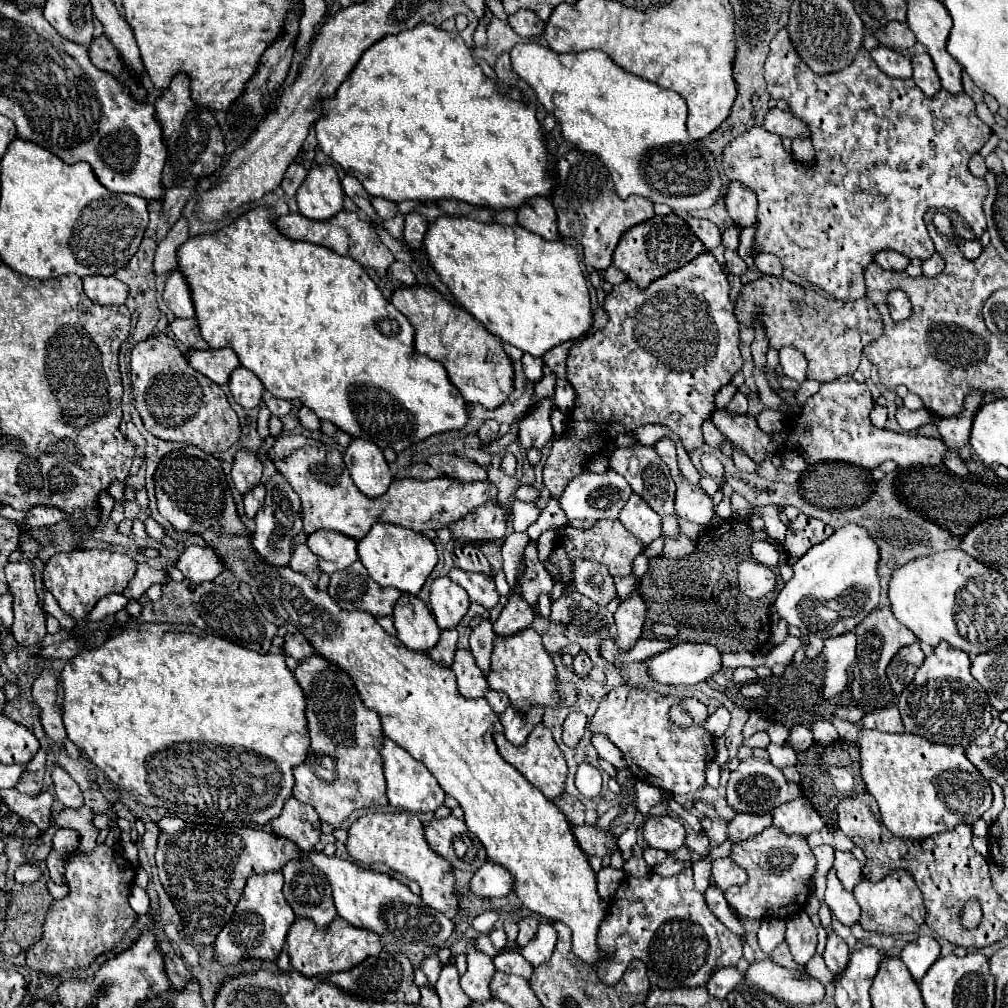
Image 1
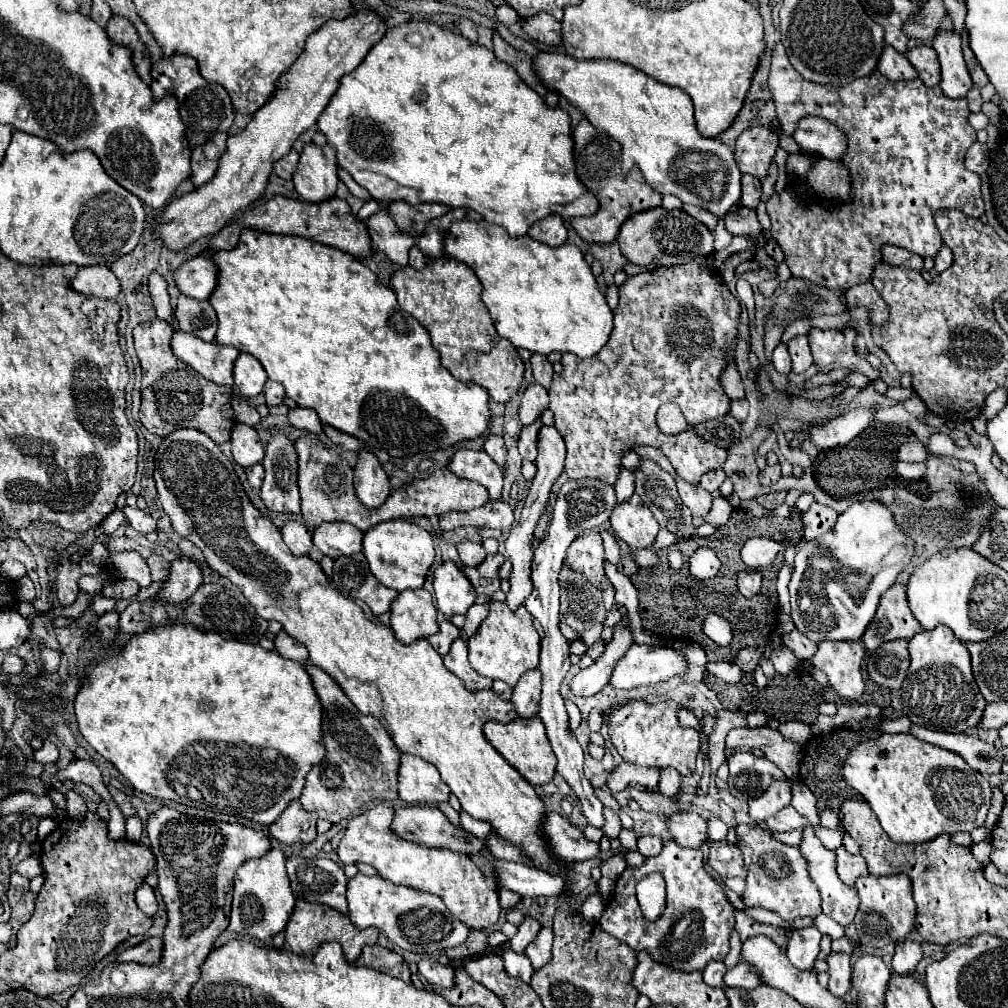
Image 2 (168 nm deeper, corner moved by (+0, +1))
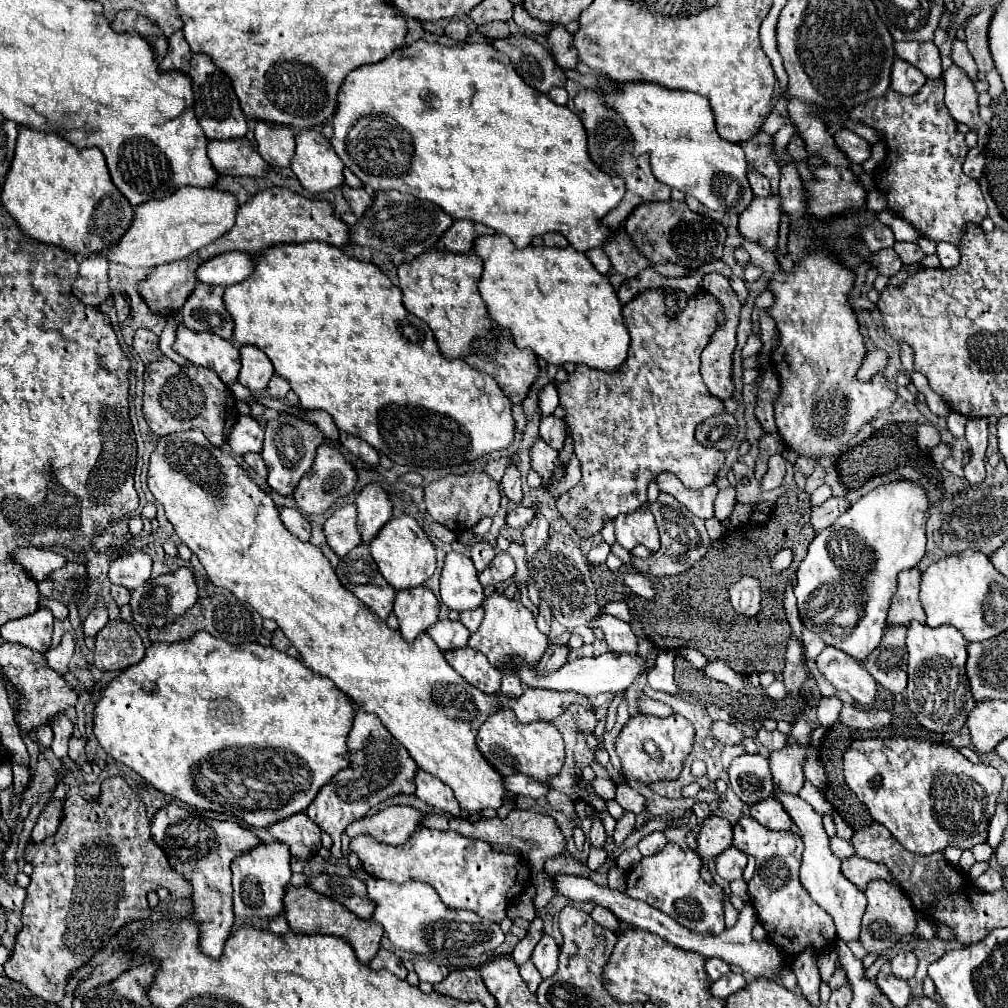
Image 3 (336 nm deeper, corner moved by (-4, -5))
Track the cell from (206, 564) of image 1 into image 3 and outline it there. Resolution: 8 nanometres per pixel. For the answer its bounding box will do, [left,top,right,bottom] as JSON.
[129,567,197,627]

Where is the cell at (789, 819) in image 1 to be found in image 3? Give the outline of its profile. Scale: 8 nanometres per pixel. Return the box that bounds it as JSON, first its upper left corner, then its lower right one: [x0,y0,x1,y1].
[749,797,793,829]

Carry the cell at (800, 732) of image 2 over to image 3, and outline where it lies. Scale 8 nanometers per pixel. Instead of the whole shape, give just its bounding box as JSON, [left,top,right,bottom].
[757,727,787,751]

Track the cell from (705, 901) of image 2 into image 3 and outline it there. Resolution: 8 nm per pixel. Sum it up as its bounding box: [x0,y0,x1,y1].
[627,843,725,935]

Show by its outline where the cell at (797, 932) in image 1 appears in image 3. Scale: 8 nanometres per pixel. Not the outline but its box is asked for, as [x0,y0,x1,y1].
[793,949,821,1007]

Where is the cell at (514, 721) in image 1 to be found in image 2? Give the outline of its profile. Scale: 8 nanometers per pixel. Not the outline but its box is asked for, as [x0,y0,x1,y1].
[511,669,541,719]

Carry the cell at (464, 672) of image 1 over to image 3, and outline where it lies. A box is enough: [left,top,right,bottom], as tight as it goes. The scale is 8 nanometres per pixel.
[443,647,501,693]

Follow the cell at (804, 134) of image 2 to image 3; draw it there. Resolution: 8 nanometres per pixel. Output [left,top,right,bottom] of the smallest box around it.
[835,129,871,165]

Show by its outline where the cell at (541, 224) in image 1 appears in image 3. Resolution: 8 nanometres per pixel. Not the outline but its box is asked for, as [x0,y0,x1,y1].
[531,233,569,247]

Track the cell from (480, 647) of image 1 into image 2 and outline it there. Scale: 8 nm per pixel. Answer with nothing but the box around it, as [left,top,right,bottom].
[463,605,489,637]

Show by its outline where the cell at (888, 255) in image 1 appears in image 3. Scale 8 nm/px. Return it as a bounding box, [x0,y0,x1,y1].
[893,241,925,265]

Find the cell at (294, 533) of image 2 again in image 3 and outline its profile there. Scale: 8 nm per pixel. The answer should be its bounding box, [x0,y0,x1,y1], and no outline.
[279,507,311,541]

